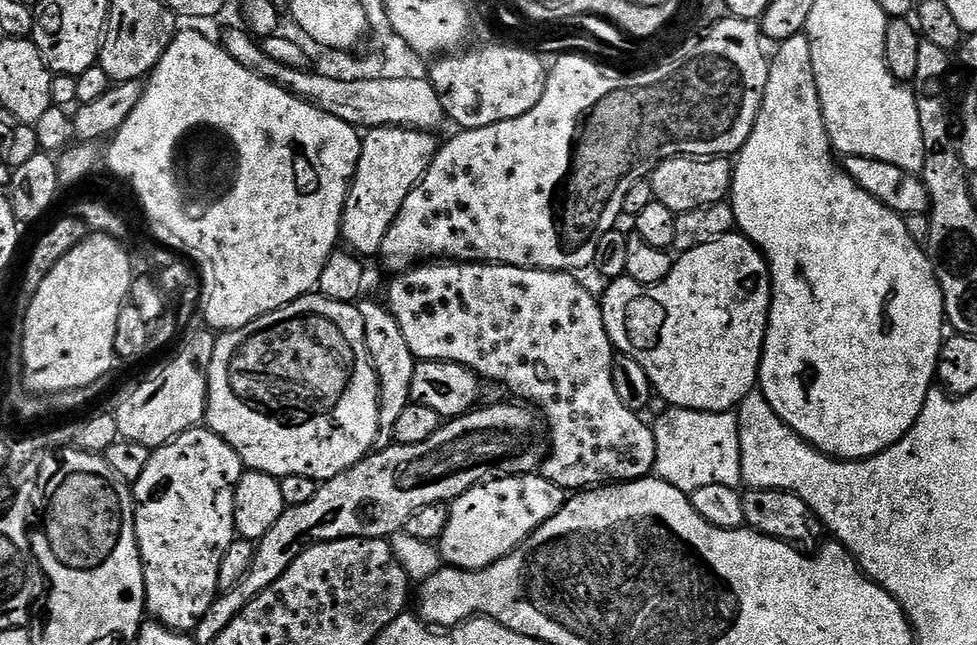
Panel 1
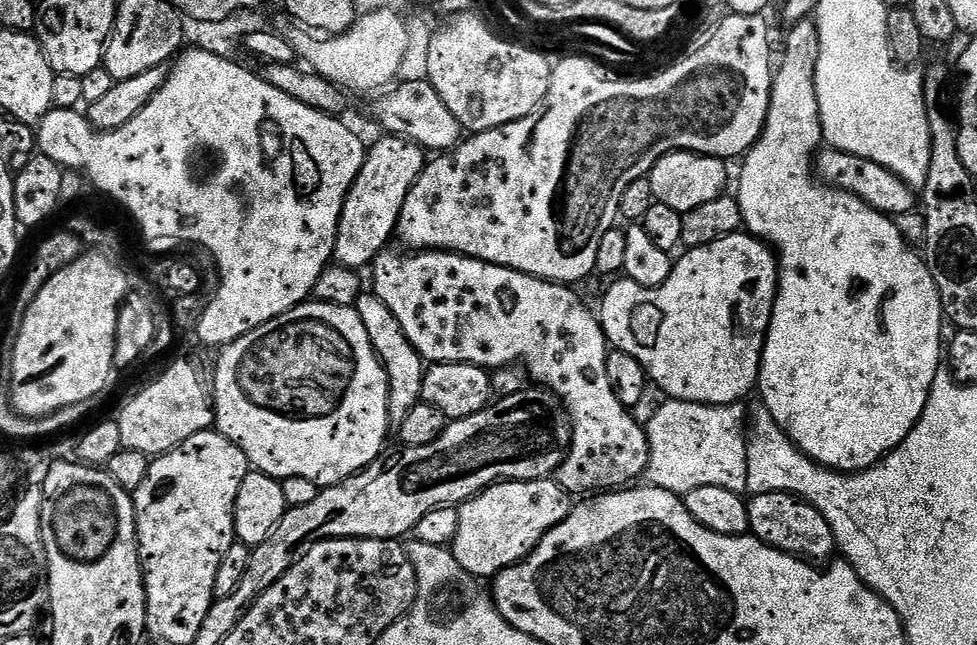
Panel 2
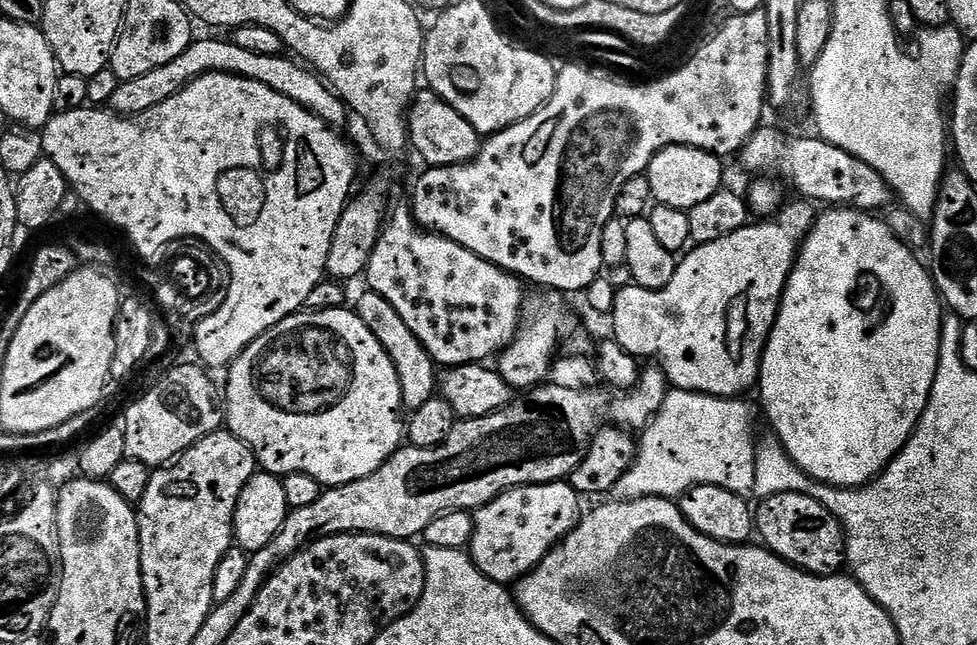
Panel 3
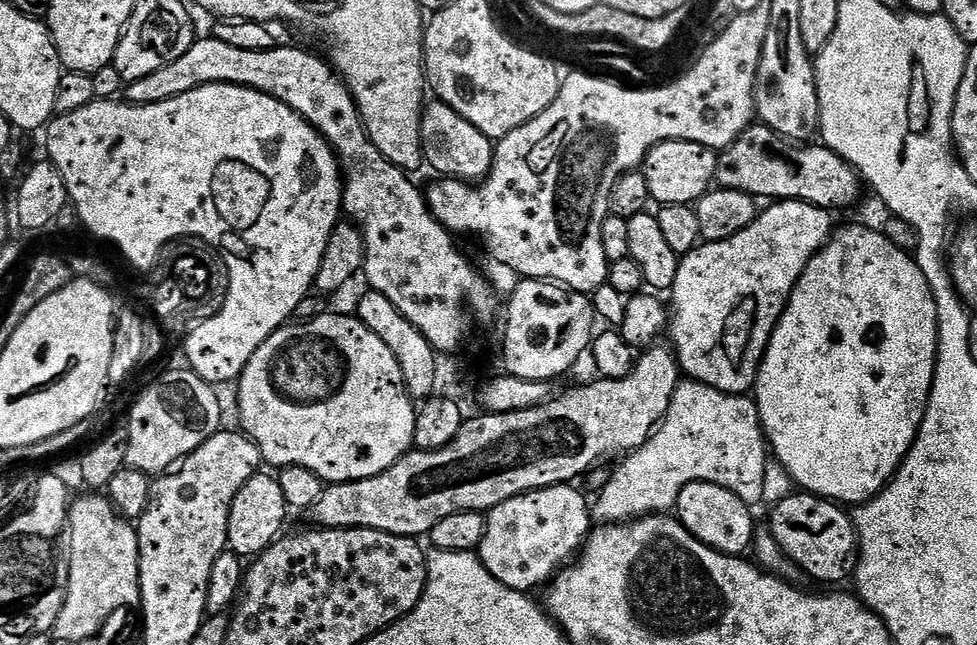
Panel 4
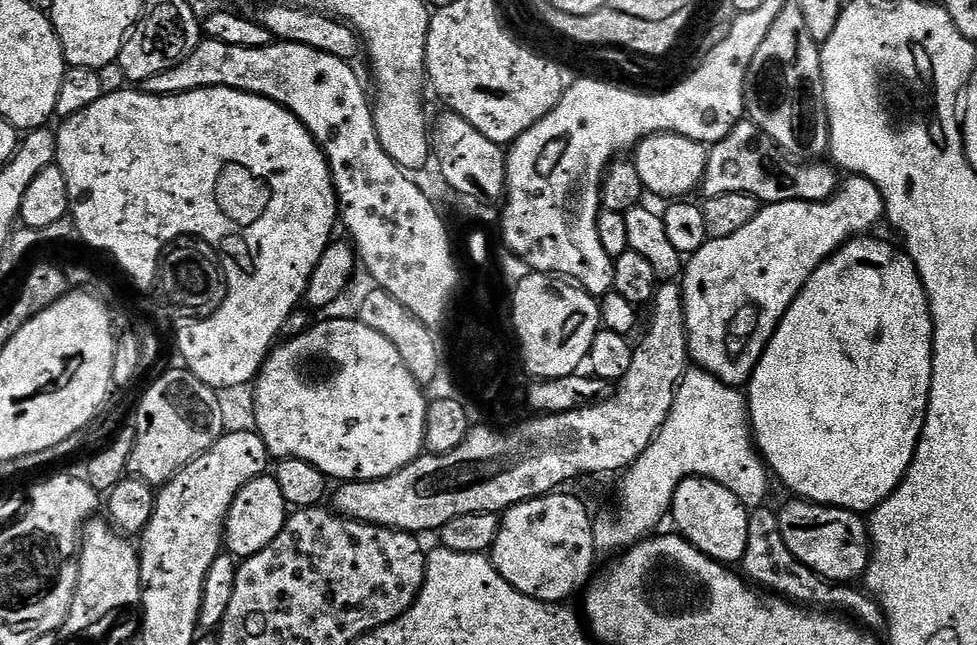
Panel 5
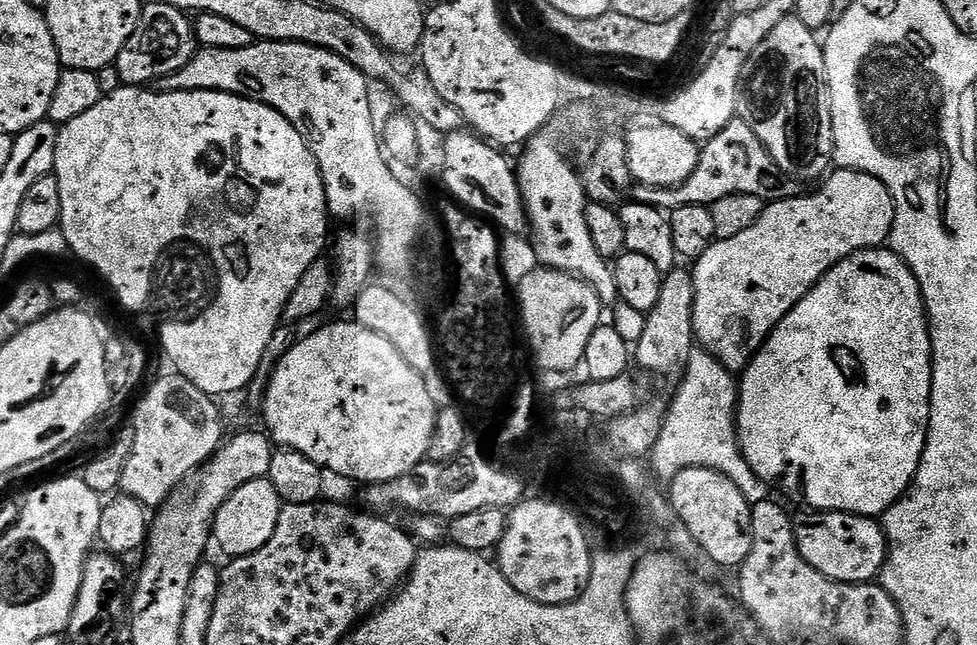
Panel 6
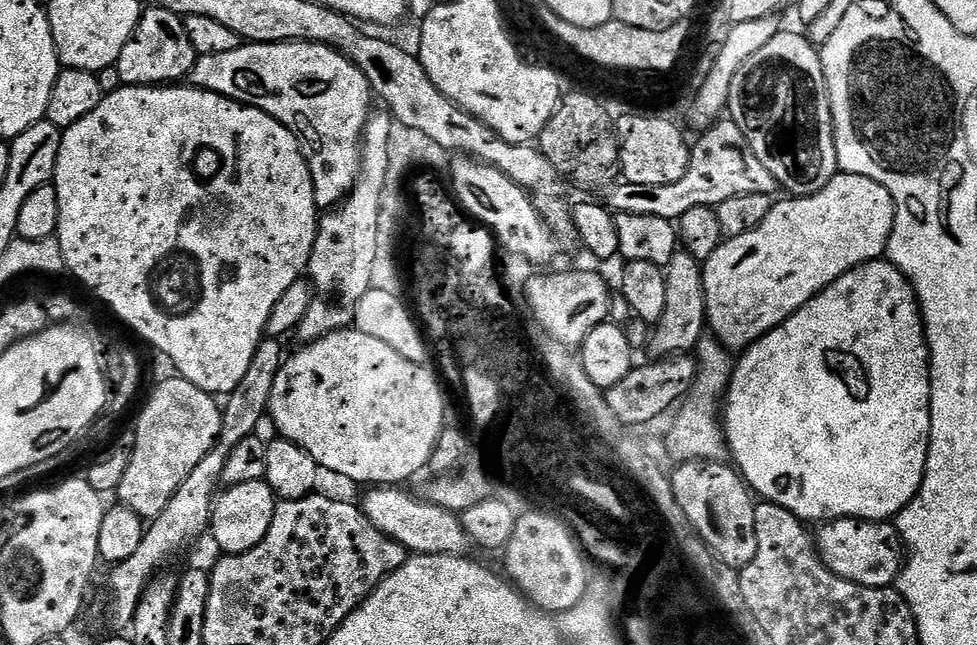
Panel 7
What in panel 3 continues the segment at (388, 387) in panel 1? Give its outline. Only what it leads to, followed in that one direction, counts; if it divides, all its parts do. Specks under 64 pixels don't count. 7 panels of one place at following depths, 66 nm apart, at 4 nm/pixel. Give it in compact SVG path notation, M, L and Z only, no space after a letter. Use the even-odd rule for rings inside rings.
M364 290L364 293L357 298L356 304L354 303L354 311L358 318L362 318L362 322L366 322L370 334L378 338L382 350L390 354L390 362L394 362L394 370L398 370L405 409L411 413L418 410L418 406L430 402L430 398L438 392L438 365L430 358L426 346L422 346L422 342L414 338L414 330L410 330L410 326L402 322L398 310L394 310L394 306L390 306L390 302L382 298L382 294Z

